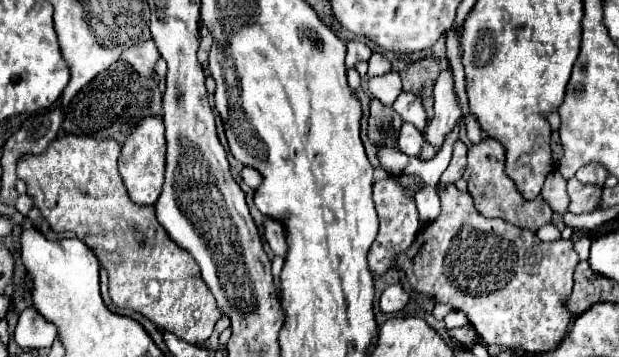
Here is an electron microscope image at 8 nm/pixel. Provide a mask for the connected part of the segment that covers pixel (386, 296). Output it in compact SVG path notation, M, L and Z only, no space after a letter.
M390 285L380 297L380 309L384 313L398 313L408 303L408 295L400 285Z

